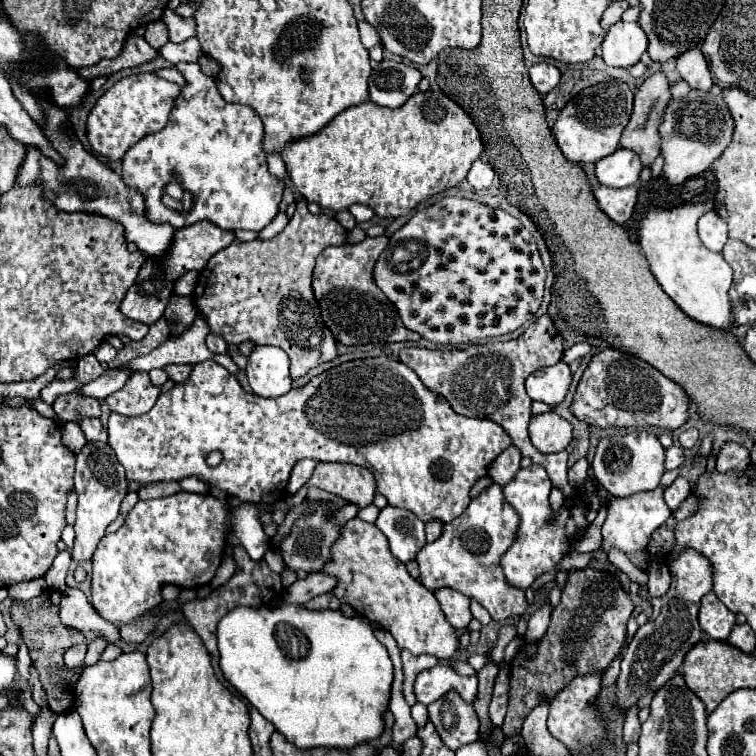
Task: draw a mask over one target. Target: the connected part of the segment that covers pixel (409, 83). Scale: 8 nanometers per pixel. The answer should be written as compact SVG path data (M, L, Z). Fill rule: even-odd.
M383 60L369 76L369 98L379 106L399 108L417 92L419 80L417 68L395 60Z

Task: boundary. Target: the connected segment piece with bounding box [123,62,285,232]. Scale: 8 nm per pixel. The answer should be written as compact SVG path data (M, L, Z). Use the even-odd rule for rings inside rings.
M181 62L175 66L183 78L185 86L181 88L181 96L175 102L175 108L169 116L169 122L163 130L153 132L139 140L133 148L129 148L123 158L123 182L129 190L137 190L145 200L145 214L149 222L155 224L171 224L175 230L183 226L191 226L195 222L207 220L217 224L223 230L263 230L275 216L281 202L281 194L285 184L275 180L267 170L267 158L263 156L261 138L263 138L263 122L249 106L239 106L225 102L225 98L217 92L215 80L205 76L199 70L199 64ZM179 184L185 192L183 200L167 202L167 186Z

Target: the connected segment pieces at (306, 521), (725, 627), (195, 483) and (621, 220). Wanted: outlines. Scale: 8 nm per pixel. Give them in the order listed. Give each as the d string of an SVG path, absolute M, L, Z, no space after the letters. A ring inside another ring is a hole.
M345 504L341 510L337 512L327 512L325 508L317 508L313 516L309 518L301 518L295 522L291 534L283 540L281 544L281 556L287 568L293 570L305 570L305 572L319 572L323 568L323 564L329 560L329 546L335 542L335 536L339 532L339 526L345 524L347 520L355 518L359 512L357 504ZM327 514L331 514L331 518L327 520Z
M709 592L707 596L703 596L699 608L699 624L701 628L707 628L707 634L711 634L711 638L727 640L736 624L736 614L715 596L715 592Z
M183 478L181 482L179 482L179 486L183 488L183 490L187 490L187 492L199 492L199 494L203 494L203 492L209 492L209 486L207 484L203 484L201 480L197 480L197 478Z
M599 186L595 190L595 198L601 210L617 224L625 224L633 216L637 194L639 194L639 186L627 186L627 188Z

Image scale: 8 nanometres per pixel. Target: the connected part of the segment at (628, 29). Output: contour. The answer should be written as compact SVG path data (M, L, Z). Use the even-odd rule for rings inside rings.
M617 22L603 40L603 60L615 68L635 66L647 52L647 36L637 22Z

